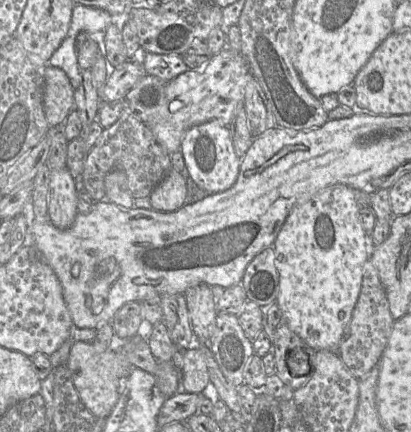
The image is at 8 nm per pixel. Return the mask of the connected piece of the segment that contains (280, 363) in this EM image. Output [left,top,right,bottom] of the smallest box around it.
[273,323,315,390]

